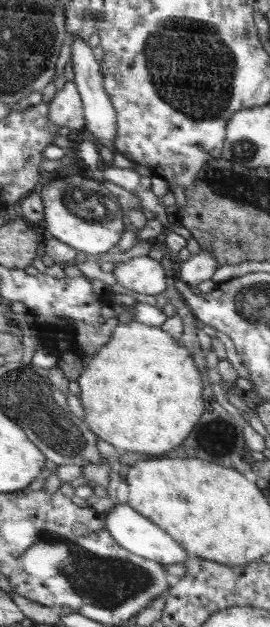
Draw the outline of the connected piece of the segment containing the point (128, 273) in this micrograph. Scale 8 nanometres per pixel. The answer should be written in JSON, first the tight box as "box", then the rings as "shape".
{"box":[112,256,166,295],"shape":[[[149,256],[130,258],[115,263],[112,270],[116,283],[132,291],[155,295],[166,289],[166,273],[160,262]]]}

